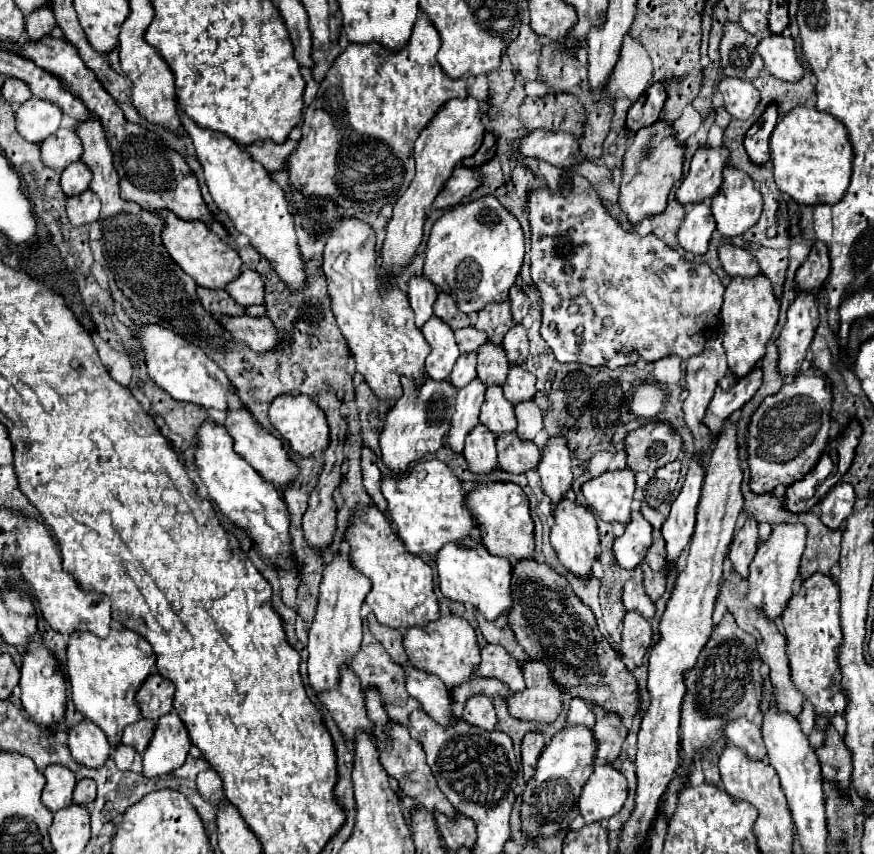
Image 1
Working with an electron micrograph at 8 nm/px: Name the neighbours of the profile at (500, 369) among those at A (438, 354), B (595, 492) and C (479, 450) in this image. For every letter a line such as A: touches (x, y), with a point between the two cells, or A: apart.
A: apart
B: apart
C: apart

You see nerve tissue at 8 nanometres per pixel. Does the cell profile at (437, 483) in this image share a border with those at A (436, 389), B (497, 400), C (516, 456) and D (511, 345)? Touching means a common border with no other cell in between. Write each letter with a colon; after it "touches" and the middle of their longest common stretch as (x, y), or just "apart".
A: touches (411, 465)
B: apart
C: apart
D: apart

